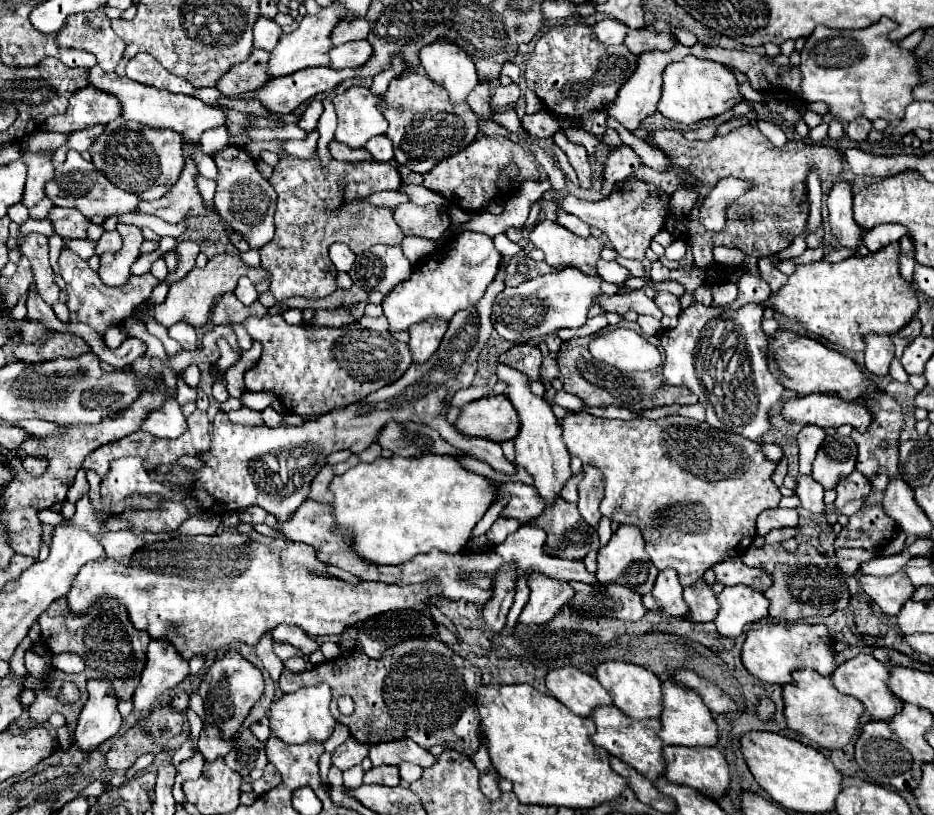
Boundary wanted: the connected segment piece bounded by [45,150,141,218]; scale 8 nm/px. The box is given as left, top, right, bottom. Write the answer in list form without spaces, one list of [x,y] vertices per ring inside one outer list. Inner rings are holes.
[[[69,150],[65,162],[55,170],[55,178],[47,182],[45,186],[45,196],[55,204],[55,206],[65,206],[65,208],[75,208],[87,218],[101,214],[101,216],[115,216],[115,214],[125,214],[131,212],[139,206],[139,198],[135,194],[123,192],[117,186],[113,186],[99,170],[81,158],[79,152]]]

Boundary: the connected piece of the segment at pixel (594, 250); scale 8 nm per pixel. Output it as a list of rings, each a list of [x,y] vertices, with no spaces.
[[[543,220],[533,228],[531,242],[535,248],[545,252],[549,266],[557,268],[559,264],[571,264],[585,274],[599,276],[597,262],[601,260],[601,250],[605,248],[601,238],[581,238],[557,222]]]

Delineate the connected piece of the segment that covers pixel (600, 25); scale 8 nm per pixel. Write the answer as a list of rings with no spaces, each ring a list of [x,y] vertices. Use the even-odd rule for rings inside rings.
[[[605,18],[605,20],[599,20],[595,26],[595,34],[597,38],[607,44],[607,46],[613,46],[613,44],[623,44],[625,40],[625,34],[629,32],[629,28],[613,18]]]

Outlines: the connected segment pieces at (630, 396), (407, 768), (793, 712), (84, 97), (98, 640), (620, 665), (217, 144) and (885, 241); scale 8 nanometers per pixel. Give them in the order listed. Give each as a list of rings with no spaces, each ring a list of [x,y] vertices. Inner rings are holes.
[[[571,338],[563,342],[561,354],[557,356],[563,382],[563,390],[581,398],[587,406],[621,406],[627,410],[645,410],[665,404],[695,404],[697,396],[689,392],[687,388],[679,386],[665,386],[661,388],[661,368],[649,370],[649,372],[637,372],[637,374],[625,374],[613,366],[605,366],[603,362],[597,362],[589,352],[591,338]]]
[[[403,762],[399,766],[399,770],[401,770],[401,778],[407,780],[407,782],[415,782],[423,774],[423,768],[421,766],[413,766],[413,764],[407,764],[407,762]]]
[[[793,670],[793,682],[783,686],[783,700],[789,728],[805,736],[809,744],[829,750],[843,748],[857,734],[859,718],[865,710],[857,698],[837,692],[831,680],[815,670]]]
[[[93,86],[81,88],[69,100],[69,108],[61,116],[49,116],[43,122],[43,130],[47,132],[65,132],[71,134],[75,130],[83,130],[95,126],[97,122],[111,122],[121,116],[121,102],[103,90],[93,90]]]
[[[59,598],[39,616],[39,626],[41,626],[41,640],[49,646],[49,650],[53,654],[75,652],[83,658],[85,670],[79,674],[57,674],[57,678],[53,682],[47,682],[51,686],[49,692],[35,692],[37,698],[29,706],[31,724],[43,724],[49,720],[49,716],[53,712],[61,712],[67,718],[69,732],[73,734],[75,724],[77,724],[77,716],[87,700],[85,684],[91,678],[111,682],[119,700],[133,698],[133,692],[139,686],[141,670],[145,668],[145,660],[147,660],[145,652],[147,652],[147,644],[151,642],[151,638],[149,638],[149,634],[131,626],[129,614],[125,614],[125,606],[121,606],[119,602],[113,602],[113,598],[105,598],[105,602],[97,602],[97,606],[93,606],[93,610],[89,610],[89,614],[73,614],[69,610],[67,598]],[[65,682],[75,682],[81,692],[81,698],[73,704],[61,702],[57,698],[57,694],[61,692],[61,686]]]
[[[609,660],[597,666],[595,678],[601,682],[601,686],[609,692],[613,706],[617,706],[625,716],[635,718],[635,720],[645,720],[645,718],[659,718],[661,714],[661,682],[657,676],[637,664],[631,662],[619,662],[619,660]]]
[[[217,128],[217,130],[209,130],[201,136],[199,144],[201,144],[201,150],[207,154],[207,156],[215,156],[217,150],[223,150],[227,146],[227,140],[229,140],[229,134],[225,132],[225,128]]]
[[[881,224],[873,230],[867,230],[863,236],[863,244],[869,248],[869,252],[877,252],[893,242],[897,242],[905,234],[905,226],[901,224]]]

